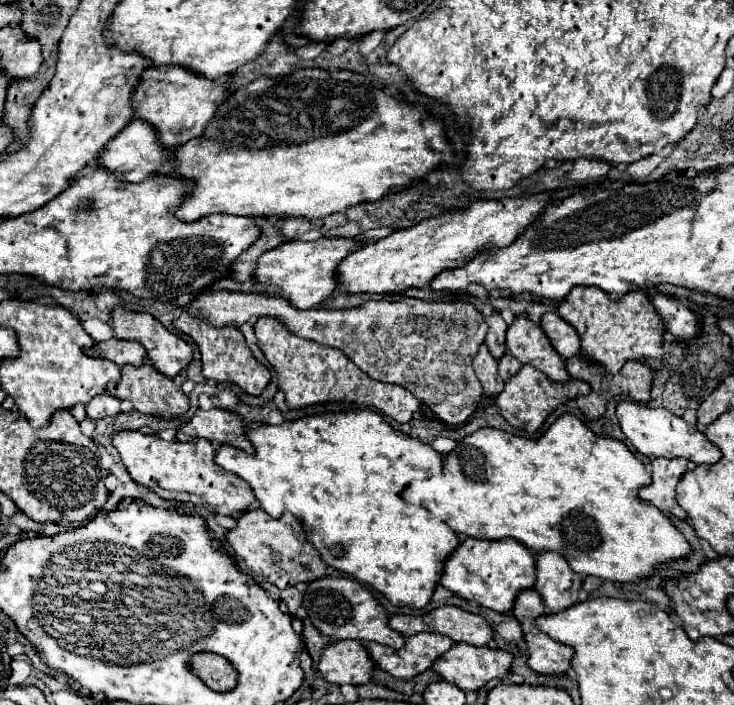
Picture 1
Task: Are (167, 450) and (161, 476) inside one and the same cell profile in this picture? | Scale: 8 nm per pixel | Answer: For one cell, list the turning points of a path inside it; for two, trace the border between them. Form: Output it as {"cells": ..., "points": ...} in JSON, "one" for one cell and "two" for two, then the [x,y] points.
{"cells":"one","points":[[164,463]]}

